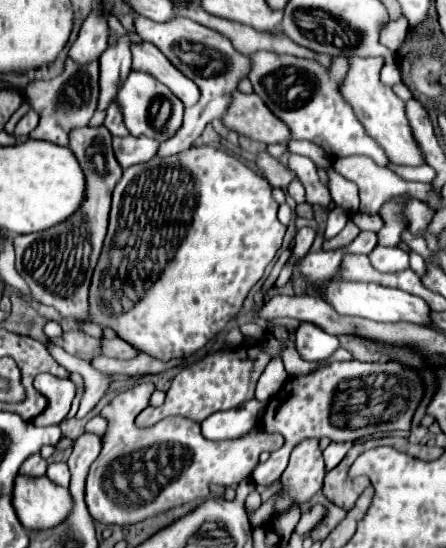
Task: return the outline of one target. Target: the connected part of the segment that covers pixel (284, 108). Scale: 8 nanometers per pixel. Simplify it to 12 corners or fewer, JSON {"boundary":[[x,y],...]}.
{"boundary":[[256,51],[248,79],[332,159],[386,151],[340,93],[348,57]]}

